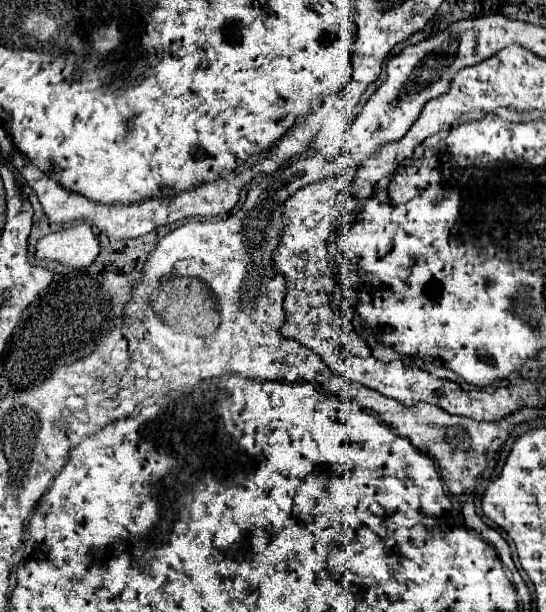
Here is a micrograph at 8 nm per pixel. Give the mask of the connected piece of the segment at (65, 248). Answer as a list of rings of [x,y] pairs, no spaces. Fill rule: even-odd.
[[[80,223],[58,233],[42,237],[36,245],[36,259],[58,261],[62,265],[82,269],[88,267],[100,251],[98,239],[94,237],[88,223]]]

